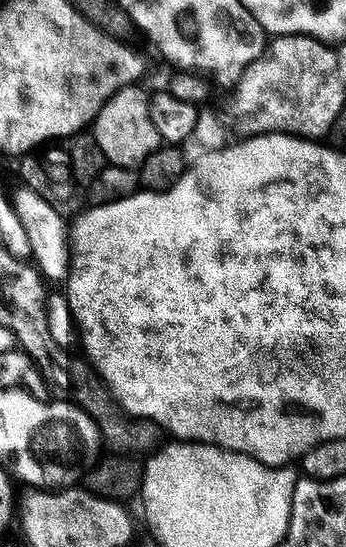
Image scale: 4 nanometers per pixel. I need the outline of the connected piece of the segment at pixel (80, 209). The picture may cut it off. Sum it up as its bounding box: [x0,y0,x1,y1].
[26,133,112,217]

